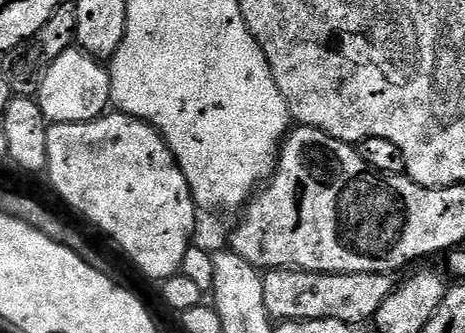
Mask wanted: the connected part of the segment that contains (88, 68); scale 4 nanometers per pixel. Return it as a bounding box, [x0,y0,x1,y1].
[36,49,111,124]

